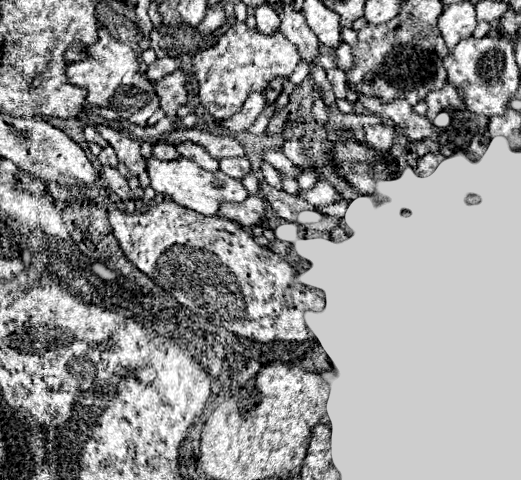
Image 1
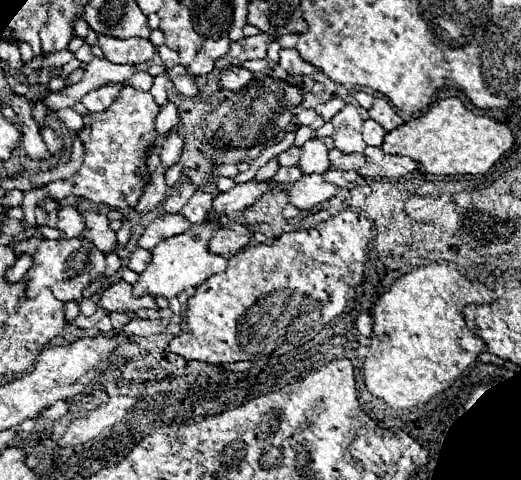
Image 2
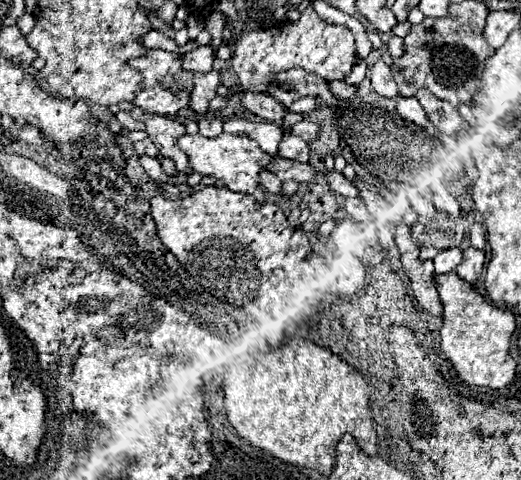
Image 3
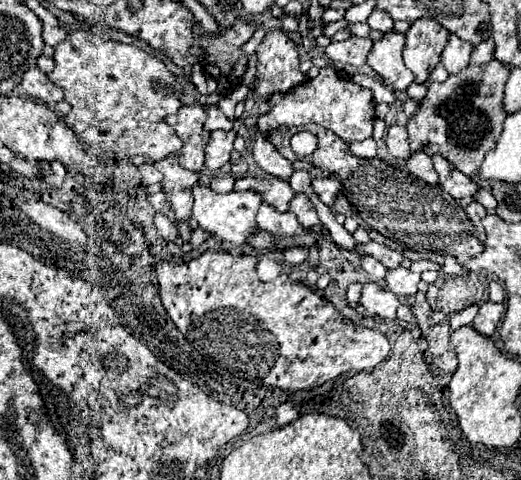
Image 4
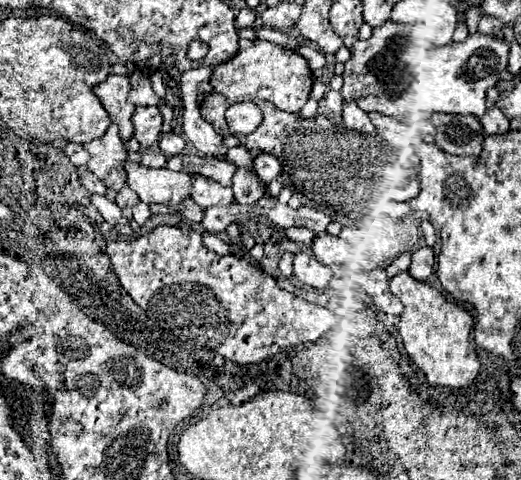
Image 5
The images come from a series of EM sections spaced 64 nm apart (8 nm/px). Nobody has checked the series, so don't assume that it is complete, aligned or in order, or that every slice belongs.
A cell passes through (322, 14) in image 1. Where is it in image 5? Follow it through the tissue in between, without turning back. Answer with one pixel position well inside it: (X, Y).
(314, 24)

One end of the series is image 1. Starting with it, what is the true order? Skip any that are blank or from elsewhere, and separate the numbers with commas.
1, 2, 3, 4, 5

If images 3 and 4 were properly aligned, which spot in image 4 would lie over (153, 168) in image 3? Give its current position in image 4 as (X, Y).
(166, 224)

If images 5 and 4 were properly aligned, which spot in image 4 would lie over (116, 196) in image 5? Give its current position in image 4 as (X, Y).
(175, 216)

